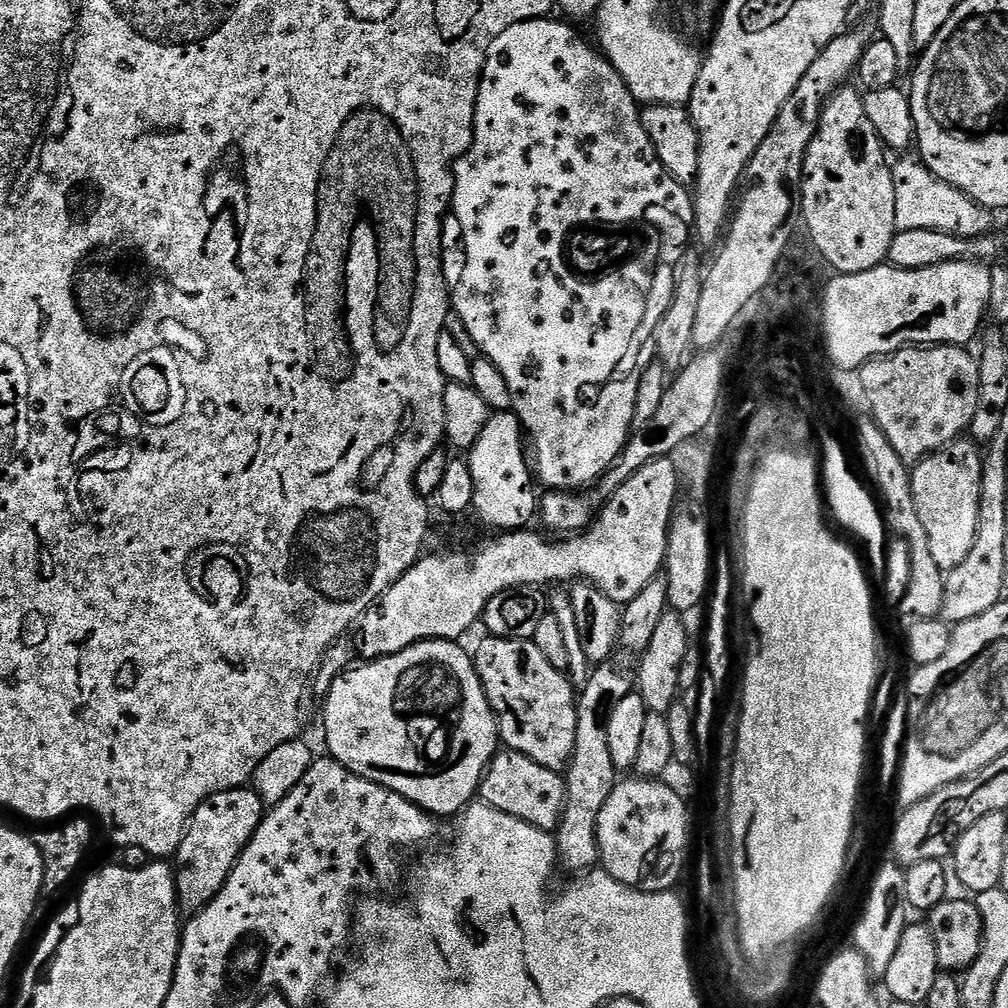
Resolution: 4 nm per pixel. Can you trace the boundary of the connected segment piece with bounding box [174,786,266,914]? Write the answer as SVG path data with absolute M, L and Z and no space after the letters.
M248 786L214 794L206 798L202 806L198 806L198 810L188 822L182 846L174 857L176 895L179 907L185 913L199 912L220 893L238 858L258 830L265 813L263 798Z

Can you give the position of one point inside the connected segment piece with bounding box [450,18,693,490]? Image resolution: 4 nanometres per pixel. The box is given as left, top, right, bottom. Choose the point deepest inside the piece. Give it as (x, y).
(558, 138)

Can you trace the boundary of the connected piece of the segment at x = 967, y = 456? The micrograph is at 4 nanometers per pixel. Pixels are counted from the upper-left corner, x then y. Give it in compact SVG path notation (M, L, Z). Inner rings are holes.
M961 438L924 457L910 472L914 506L926 529L930 554L934 554L934 562L945 570L966 562L966 554L970 554L978 534L984 458L981 449L975 447L979 448L971 439Z

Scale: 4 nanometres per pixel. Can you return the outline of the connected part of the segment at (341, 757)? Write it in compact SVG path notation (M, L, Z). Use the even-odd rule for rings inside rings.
M450 640L411 644L393 656L349 668L323 697L327 755L362 778L402 794L436 818L455 817L477 799L484 774L502 744L498 717L486 698L473 657L460 646Z

